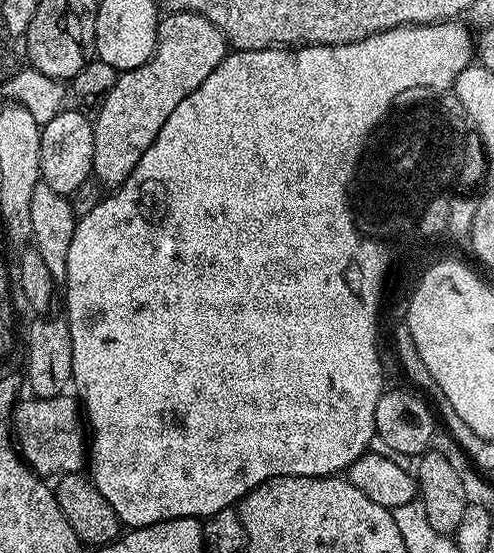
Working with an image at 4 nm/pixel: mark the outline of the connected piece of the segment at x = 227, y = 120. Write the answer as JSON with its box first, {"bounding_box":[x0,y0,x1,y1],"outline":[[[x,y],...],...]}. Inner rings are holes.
{"bounding_box":[65,22,473,530],"outline":[[[440,22],[440,23],[437,23],[437,24],[404,24],[404,25],[403,25],[403,27],[401,27],[401,28],[390,28],[390,29],[389,29],[389,30],[385,30],[385,31],[384,31],[384,32],[378,32],[378,33],[377,33],[377,34],[373,34],[373,35],[372,35],[372,36],[370,36],[370,37],[369,37],[369,38],[365,38],[365,39],[364,39],[364,40],[358,40],[358,41],[357,41],[357,42],[349,42],[349,43],[348,43],[348,44],[313,44],[313,45],[310,45],[310,46],[299,46],[299,47],[296,47],[296,48],[295,48],[295,49],[294,49],[294,50],[292,50],[292,49],[289,49],[289,48],[266,48],[266,49],[265,49],[265,50],[253,50],[253,51],[252,51],[252,52],[244,52],[244,53],[242,53],[242,52],[240,52],[240,51],[238,51],[238,50],[235,50],[235,51],[232,51],[232,52],[231,52],[231,53],[230,53],[230,54],[228,54],[228,55],[226,55],[226,56],[225,56],[225,57],[224,57],[224,59],[223,59],[223,60],[222,60],[222,62],[220,62],[220,64],[219,64],[219,65],[218,65],[218,66],[217,66],[217,68],[216,68],[216,69],[215,69],[215,70],[213,70],[213,72],[212,72],[212,73],[211,73],[211,74],[209,74],[209,76],[208,76],[208,77],[207,77],[207,78],[205,78],[205,80],[204,80],[204,81],[203,81],[203,82],[201,82],[201,86],[200,86],[200,87],[199,87],[199,88],[197,88],[197,89],[195,89],[195,90],[193,90],[193,92],[192,92],[192,93],[191,93],[191,94],[189,94],[189,96],[188,96],[188,98],[187,98],[187,100],[185,100],[185,101],[183,101],[183,102],[181,102],[181,104],[180,104],[180,105],[179,105],[179,106],[177,106],[177,108],[176,108],[176,109],[175,109],[175,110],[173,110],[173,114],[171,114],[171,115],[170,115],[170,116],[169,116],[169,118],[168,118],[168,121],[167,121],[167,122],[165,122],[165,124],[164,124],[164,126],[163,126],[163,127],[161,127],[161,130],[160,130],[160,133],[159,133],[159,134],[157,134],[157,136],[156,136],[156,140],[155,140],[155,141],[154,141],[154,142],[153,142],[153,143],[152,143],[152,145],[151,145],[151,146],[149,146],[149,148],[148,148],[148,149],[147,149],[147,150],[145,150],[145,154],[142,154],[142,155],[141,155],[141,158],[140,158],[140,161],[139,161],[139,162],[137,162],[137,166],[136,166],[136,168],[135,168],[135,169],[133,169],[133,170],[132,170],[132,173],[131,173],[131,174],[129,174],[129,176],[128,176],[128,177],[127,177],[127,178],[125,178],[125,180],[124,180],[124,182],[123,182],[123,184],[122,184],[122,185],[120,185],[120,186],[119,186],[119,187],[118,187],[118,188],[116,188],[116,189],[114,189],[114,191],[112,191],[112,192],[111,192],[111,193],[110,193],[110,194],[107,194],[107,195],[104,195],[104,198],[103,198],[103,200],[102,200],[102,202],[101,202],[101,203],[99,203],[99,204],[98,204],[98,205],[97,205],[97,207],[96,207],[96,208],[95,208],[95,209],[94,209],[94,210],[92,210],[92,212],[90,212],[90,213],[89,213],[89,214],[85,214],[85,215],[84,215],[84,216],[80,216],[80,217],[78,217],[78,219],[76,219],[76,222],[75,222],[75,229],[74,229],[74,230],[73,230],[73,238],[72,238],[72,239],[71,239],[71,241],[70,241],[70,242],[69,242],[69,262],[68,262],[68,263],[67,263],[67,278],[66,278],[66,281],[65,281],[65,287],[67,287],[67,313],[65,313],[65,319],[66,319],[66,322],[67,322],[67,325],[68,325],[68,326],[69,326],[69,334],[70,334],[70,335],[71,335],[71,345],[72,345],[72,346],[73,346],[73,370],[72,370],[72,371],[71,371],[71,378],[72,378],[72,381],[73,381],[73,392],[74,392],[74,395],[75,395],[75,396],[76,396],[76,397],[77,397],[77,399],[78,399],[78,401],[79,401],[79,403],[80,403],[80,405],[81,405],[81,411],[82,411],[82,413],[83,413],[83,415],[84,415],[84,417],[85,417],[85,424],[86,424],[86,427],[87,427],[87,428],[88,428],[88,429],[89,429],[89,479],[90,479],[90,481],[91,481],[91,482],[92,482],[92,483],[93,483],[93,484],[94,484],[94,485],[95,485],[95,488],[96,488],[96,489],[97,489],[97,491],[98,491],[98,492],[99,492],[99,493],[100,493],[100,494],[101,494],[101,496],[102,496],[102,497],[103,497],[103,498],[105,498],[105,500],[106,500],[106,501],[107,501],[107,502],[108,502],[108,504],[109,504],[109,506],[111,506],[111,507],[112,507],[112,508],[113,508],[113,510],[114,510],[114,511],[115,511],[115,512],[116,512],[116,514],[117,514],[117,515],[118,515],[118,516],[119,516],[119,522],[120,522],[120,525],[123,525],[123,526],[126,526],[126,527],[127,527],[127,528],[128,528],[128,529],[131,529],[131,530],[134,530],[134,529],[137,529],[137,528],[144,528],[144,527],[145,527],[145,526],[149,526],[149,525],[150,525],[150,524],[156,524],[156,523],[157,523],[157,522],[161,522],[161,521],[162,521],[162,520],[180,520],[180,519],[181,519],[181,518],[185,518],[185,517],[186,517],[186,516],[194,516],[194,517],[196,517],[196,518],[206,518],[206,517],[208,517],[208,516],[212,516],[212,515],[213,515],[213,514],[217,514],[217,513],[218,513],[218,512],[220,512],[220,511],[221,511],[221,510],[225,510],[225,509],[226,509],[226,508],[229,508],[229,507],[232,507],[232,506],[235,506],[235,505],[238,505],[238,503],[239,503],[239,501],[240,501],[240,500],[242,500],[242,499],[243,499],[243,497],[244,497],[244,496],[246,496],[246,495],[247,495],[247,493],[248,493],[248,492],[252,492],[252,490],[253,490],[253,489],[254,489],[254,488],[256,488],[256,487],[257,487],[257,486],[261,486],[261,485],[262,485],[262,484],[263,484],[263,483],[265,483],[265,482],[266,482],[266,480],[275,480],[275,479],[277,479],[277,477],[278,477],[278,476],[333,476],[333,475],[336,475],[336,474],[343,474],[343,473],[346,473],[346,470],[347,470],[347,468],[348,468],[348,466],[349,466],[349,465],[351,465],[351,464],[352,464],[352,463],[353,463],[353,462],[357,462],[357,458],[361,458],[361,457],[362,457],[362,456],[363,456],[363,453],[364,453],[364,452],[366,452],[366,451],[368,451],[368,449],[370,449],[370,448],[371,448],[371,447],[372,447],[372,444],[373,444],[373,441],[374,441],[374,440],[375,440],[375,439],[376,439],[376,435],[375,435],[375,411],[376,411],[376,410],[377,410],[377,402],[378,402],[378,401],[379,401],[379,398],[380,398],[380,396],[379,396],[379,395],[378,395],[378,394],[377,394],[377,393],[375,393],[375,367],[376,367],[376,366],[377,366],[377,365],[378,365],[378,364],[380,364],[380,363],[381,363],[381,357],[379,357],[379,348],[378,348],[378,346],[377,346],[377,345],[375,345],[375,319],[377,319],[377,318],[378,318],[378,316],[379,316],[379,299],[381,299],[381,298],[382,298],[382,296],[383,296],[383,279],[385,279],[385,278],[386,278],[386,276],[387,276],[387,271],[389,271],[389,270],[390,270],[390,268],[391,268],[391,259],[393,259],[393,258],[395,258],[395,259],[396,259],[396,256],[397,256],[397,249],[396,249],[396,245],[397,245],[397,243],[398,243],[398,242],[399,242],[399,241],[403,241],[403,230],[405,230],[405,232],[409,232],[409,230],[411,230],[411,232],[413,232],[413,228],[417,228],[417,230],[421,230],[421,222],[413,222],[413,220],[411,220],[411,216],[413,216],[413,214],[411,214],[411,212],[413,212],[413,210],[417,210],[417,208],[411,208],[411,204],[407,204],[407,200],[403,200],[403,204],[391,204],[391,212],[379,212],[379,208],[383,208],[383,204],[371,204],[371,188],[379,188],[379,184],[383,184],[383,180],[387,180],[387,172],[391,172],[391,168],[387,168],[387,162],[389,162],[389,160],[387,160],[387,158],[391,158],[391,157],[395,157],[395,158],[397,158],[397,160],[399,160],[399,155],[400,155],[400,153],[399,153],[399,152],[396,152],[396,151],[395,151],[395,148],[399,148],[399,144],[397,144],[397,143],[395,143],[395,142],[396,142],[396,141],[399,141],[399,128],[391,128],[391,126],[385,126],[385,128],[381,128],[381,120],[389,120],[389,118],[393,118],[393,120],[395,120],[395,108],[391,108],[391,104],[395,104],[395,92],[399,92],[399,96],[423,96],[423,92],[432,92],[432,90],[433,90],[433,91],[435,91],[435,92],[436,92],[436,94],[439,94],[439,95],[441,95],[441,96],[443,96],[443,95],[444,95],[444,94],[447,94],[447,93],[450,93],[450,92],[451,92],[451,91],[452,91],[452,88],[453,88],[453,85],[454,85],[454,83],[455,83],[455,79],[456,79],[456,78],[457,78],[457,74],[461,74],[461,70],[465,70],[465,69],[466,69],[466,68],[467,68],[467,66],[468,66],[468,64],[470,64],[470,63],[472,63],[472,60],[473,60],[473,36],[470,36],[470,34],[469,34],[469,33],[467,33],[467,28],[466,28],[466,26],[465,26],[465,25],[463,25],[463,24],[457,24],[457,23],[461,23],[461,22]],[[383,138],[389,138],[389,140],[392,140],[392,141],[394,141],[394,144],[393,144],[393,146],[395,146],[395,148],[393,148],[393,150],[389,150],[389,152],[391,152],[391,154],[387,154],[387,152],[385,152],[385,154],[382,154],[382,155],[381,155],[381,156],[379,156],[379,152],[377,152],[377,150],[379,150],[379,144],[381,144],[381,142],[379,142],[379,140],[383,140]],[[275,192],[283,192],[283,196],[287,196],[287,200],[295,200],[295,192],[299,192],[299,200],[307,200],[307,204],[275,204]]]}

